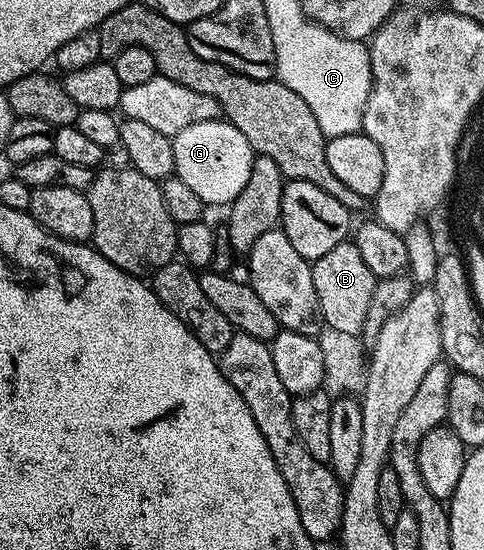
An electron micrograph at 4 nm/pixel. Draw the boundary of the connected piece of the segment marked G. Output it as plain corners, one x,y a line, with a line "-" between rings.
223,118
210,122
194,122
194,126
186,126
186,130
172,137
172,145
175,176
182,178
182,182
186,182
186,186
190,186
190,190
194,190
194,194
198,194
198,198
202,198
206,206
228,206
238,198
238,194
242,194
242,186
246,186
246,181
250,179
250,166
254,159
250,142
246,142
246,134
242,134
242,130
238,130

